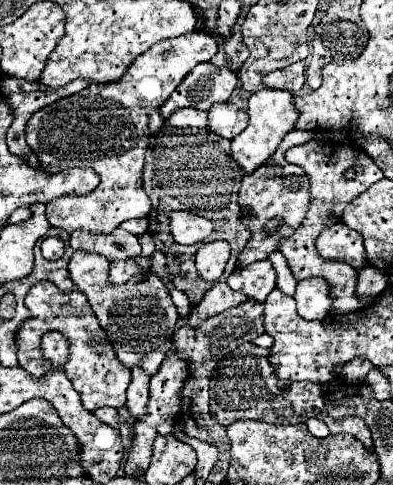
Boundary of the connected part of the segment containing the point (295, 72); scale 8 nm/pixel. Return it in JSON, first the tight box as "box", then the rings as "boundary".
{"box":[262,61,304,91],"boundary":[[[298,61],[294,65],[288,65],[284,69],[278,69],[278,71],[272,71],[268,75],[264,75],[262,83],[266,87],[272,87],[272,89],[286,89],[286,91],[300,91],[302,85],[304,85],[304,61]]]}

